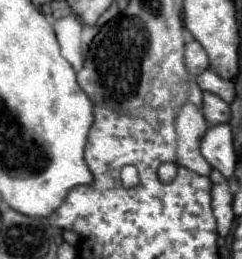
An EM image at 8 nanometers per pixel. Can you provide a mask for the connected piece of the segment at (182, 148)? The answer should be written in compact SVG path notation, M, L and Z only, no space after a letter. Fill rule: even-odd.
M186 101L174 121L176 125L176 135L178 135L178 153L176 153L176 163L198 173L198 175L210 175L212 167L208 161L202 157L198 145L202 141L202 133L206 133L208 123L202 115L202 111Z

